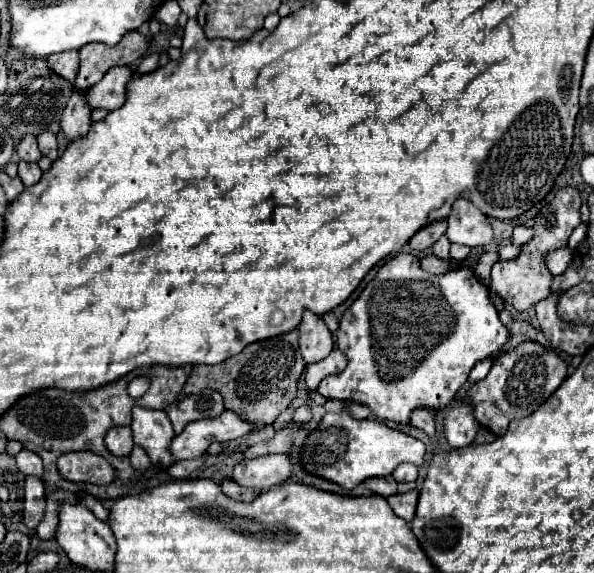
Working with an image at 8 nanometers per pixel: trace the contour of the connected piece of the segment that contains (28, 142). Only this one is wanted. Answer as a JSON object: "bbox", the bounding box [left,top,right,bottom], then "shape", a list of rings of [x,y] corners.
{"bbox":[18,135,42,161],"shape":[[[26,135],[20,145],[18,145],[18,157],[22,161],[38,161],[42,157],[40,149],[38,149],[38,139],[36,135]]]}

